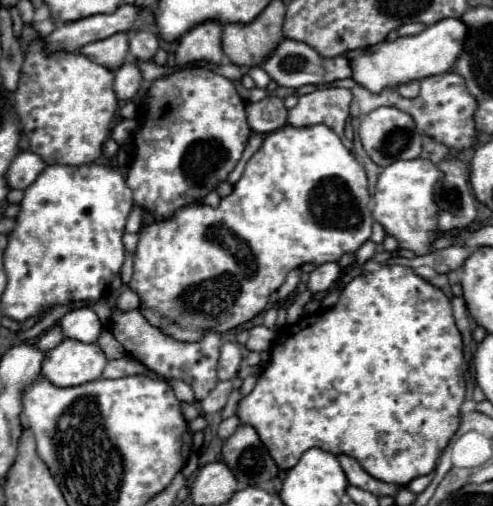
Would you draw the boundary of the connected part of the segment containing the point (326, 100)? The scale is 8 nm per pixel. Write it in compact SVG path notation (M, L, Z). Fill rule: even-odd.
M329 88L315 90L307 96L301 96L297 106L289 110L287 124L289 126L313 126L313 124L329 124L329 128L341 138L341 142L351 148L351 140L345 140L343 128L349 118L353 94L347 88Z

